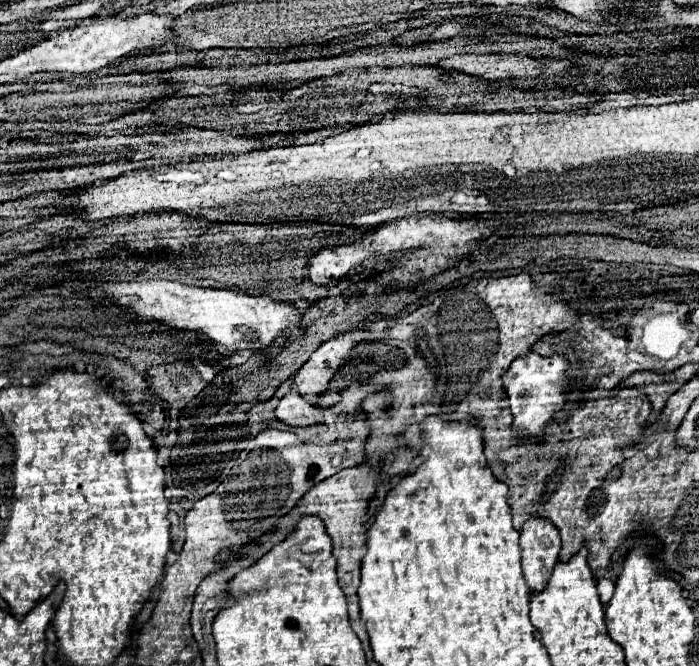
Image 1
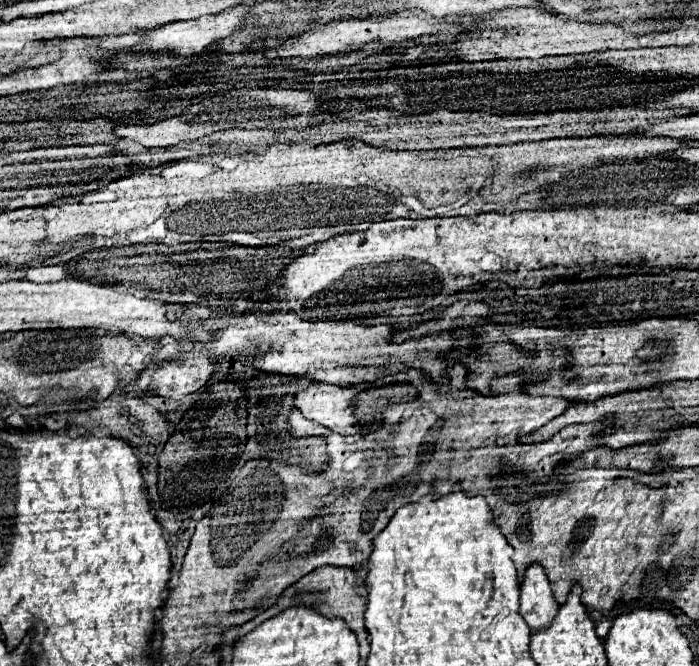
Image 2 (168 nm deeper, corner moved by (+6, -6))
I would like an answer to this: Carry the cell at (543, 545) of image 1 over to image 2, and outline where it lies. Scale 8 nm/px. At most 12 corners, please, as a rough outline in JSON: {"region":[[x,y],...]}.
{"region":[[530,564],[520,584],[520,614],[532,630],[556,608],[544,568]]}

